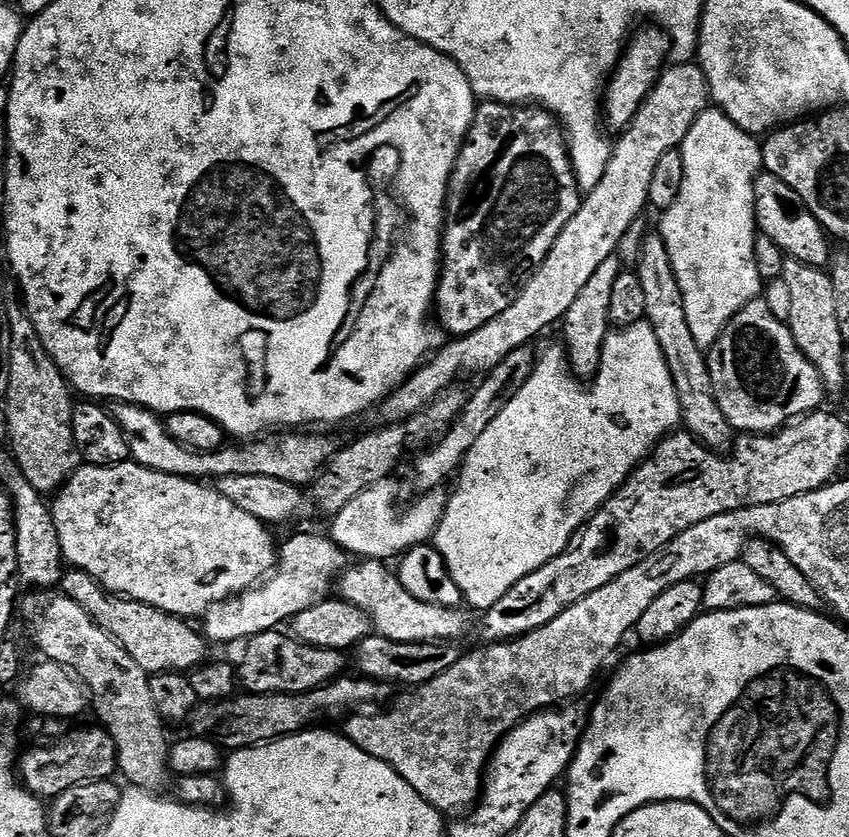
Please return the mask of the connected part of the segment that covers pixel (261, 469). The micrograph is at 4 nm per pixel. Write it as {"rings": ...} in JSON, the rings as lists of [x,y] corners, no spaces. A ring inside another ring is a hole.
{"rings":[[[116,402],[111,405],[110,411],[126,438],[128,455],[135,463],[155,472],[182,476],[185,480],[195,482],[212,482],[227,476],[254,474],[266,478],[278,478],[287,484],[308,486],[338,451],[337,445],[332,445],[324,436],[303,436],[303,431],[292,430],[287,434],[268,434],[251,442],[240,442],[237,443],[240,444],[237,448],[225,446],[216,452],[196,452],[170,438],[164,420],[148,408]]]}

